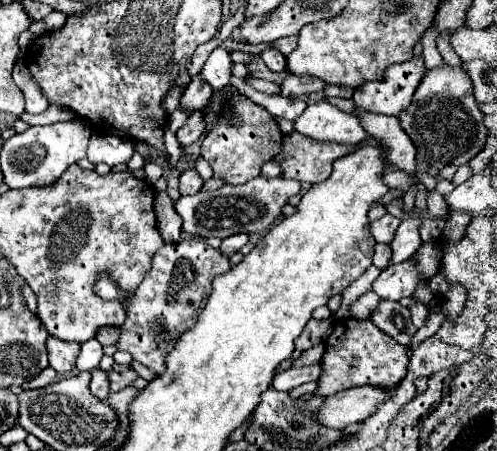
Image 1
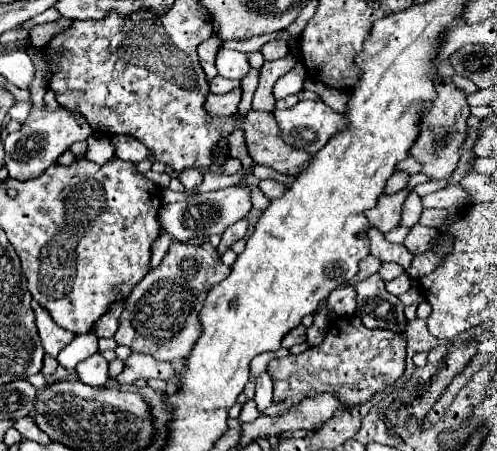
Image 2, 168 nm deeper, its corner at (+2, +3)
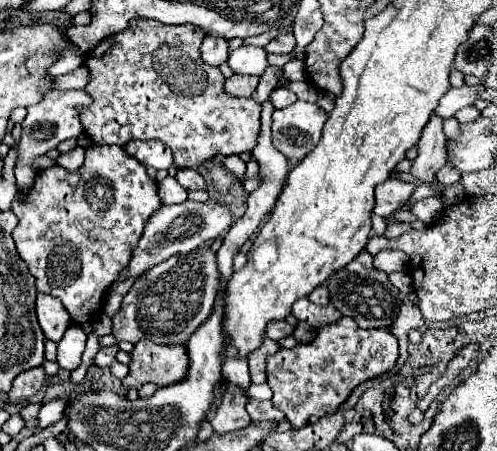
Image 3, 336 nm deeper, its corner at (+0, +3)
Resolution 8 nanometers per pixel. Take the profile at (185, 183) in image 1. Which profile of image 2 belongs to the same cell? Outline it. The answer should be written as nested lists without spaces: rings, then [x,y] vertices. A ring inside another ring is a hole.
[[[184,170],[184,172],[178,174],[178,178],[180,178],[180,182],[182,182],[188,190],[192,190],[192,188],[196,188],[196,186],[202,184],[202,172],[200,172],[200,170]]]

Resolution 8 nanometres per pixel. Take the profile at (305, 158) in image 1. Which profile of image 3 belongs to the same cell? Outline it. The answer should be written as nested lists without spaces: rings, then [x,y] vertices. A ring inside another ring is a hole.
[[[134,18],[124,32],[114,34],[92,48],[84,62],[90,74],[90,82],[84,90],[92,96],[92,104],[80,108],[80,120],[86,134],[96,144],[116,146],[124,146],[130,140],[158,140],[172,150],[176,168],[200,168],[216,154],[232,156],[252,152],[260,136],[262,106],[252,98],[242,100],[226,96],[224,76],[220,70],[212,68],[216,74],[206,72],[208,68],[200,58],[200,44],[204,36],[206,32],[192,24],[164,26],[150,18]]]

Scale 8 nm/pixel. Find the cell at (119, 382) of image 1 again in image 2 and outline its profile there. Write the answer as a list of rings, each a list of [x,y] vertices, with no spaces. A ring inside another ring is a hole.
[[[132,352],[128,356],[128,360],[124,362],[124,372],[120,376],[116,376],[116,380],[120,384],[134,384],[134,380],[138,380],[138,378],[168,380],[172,376],[174,376],[174,368],[170,362],[158,362],[148,354]]]

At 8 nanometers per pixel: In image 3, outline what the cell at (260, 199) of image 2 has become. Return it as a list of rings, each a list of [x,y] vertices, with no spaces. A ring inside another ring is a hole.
[[[228,156],[223,160],[223,164],[228,170],[238,178],[239,181],[244,180],[246,172],[246,163],[238,156]]]

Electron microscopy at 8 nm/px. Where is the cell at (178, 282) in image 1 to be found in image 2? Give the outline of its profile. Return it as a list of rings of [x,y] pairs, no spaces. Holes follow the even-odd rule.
[[[210,242],[172,244],[162,264],[148,272],[128,298],[124,298],[124,312],[114,340],[128,346],[132,352],[146,352],[156,360],[174,362],[186,358],[202,332],[198,314],[204,306],[206,292],[220,284],[228,274],[230,268],[222,264]]]

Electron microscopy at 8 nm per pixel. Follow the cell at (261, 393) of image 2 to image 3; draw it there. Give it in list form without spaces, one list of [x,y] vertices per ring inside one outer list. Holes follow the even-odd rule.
[[[252,384],[250,390],[248,390],[248,396],[256,398],[256,400],[270,400],[272,398],[272,390],[270,390],[268,384]]]

